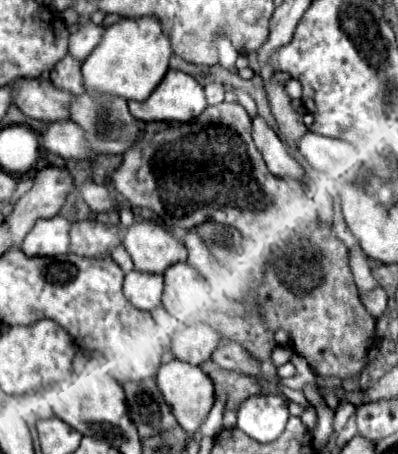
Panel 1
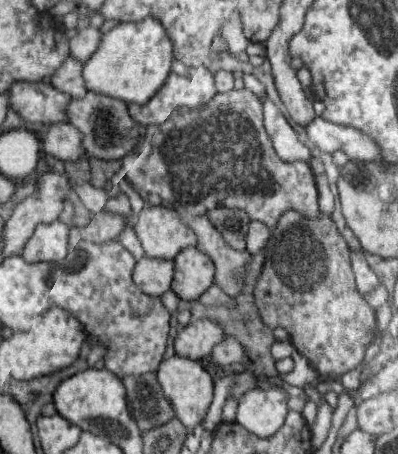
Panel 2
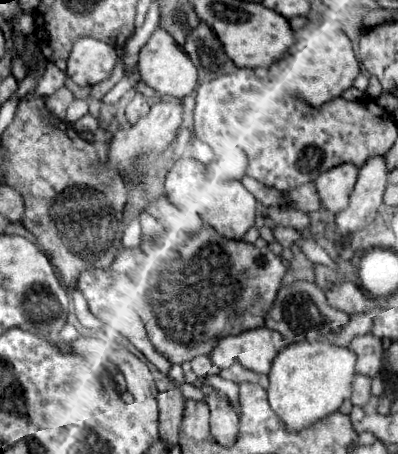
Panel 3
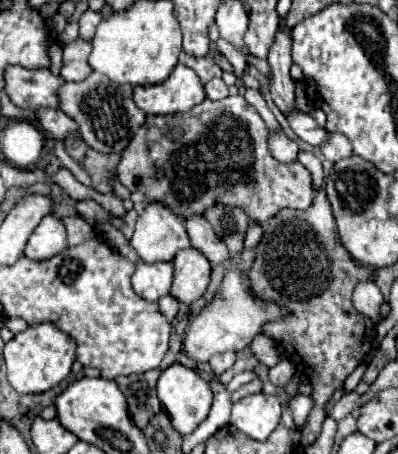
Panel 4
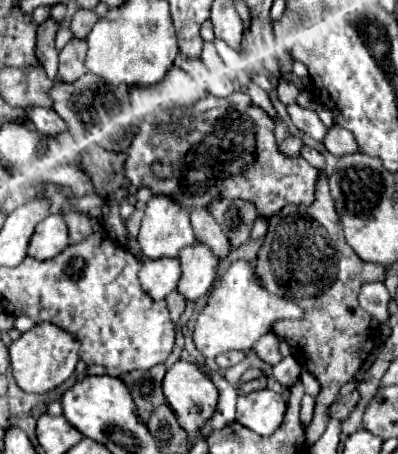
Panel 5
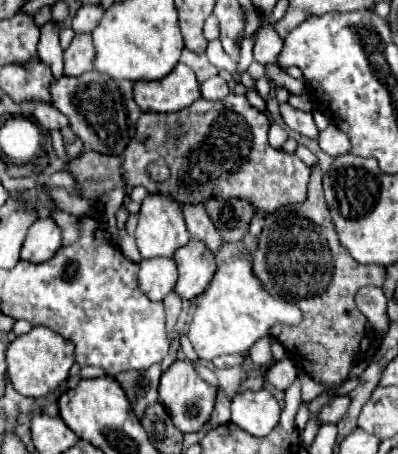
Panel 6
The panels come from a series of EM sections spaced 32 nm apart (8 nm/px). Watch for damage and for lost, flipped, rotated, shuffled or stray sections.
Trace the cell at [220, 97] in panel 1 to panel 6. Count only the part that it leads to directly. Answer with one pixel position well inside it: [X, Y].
[216, 88]

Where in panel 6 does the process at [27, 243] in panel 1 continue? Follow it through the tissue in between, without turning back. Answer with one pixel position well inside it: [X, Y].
[44, 239]

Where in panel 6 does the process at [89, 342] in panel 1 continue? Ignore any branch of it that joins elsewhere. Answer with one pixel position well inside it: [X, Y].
[89, 294]

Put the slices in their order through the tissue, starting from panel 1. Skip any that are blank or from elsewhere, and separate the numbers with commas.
1, 2, 3, 4, 5, 6

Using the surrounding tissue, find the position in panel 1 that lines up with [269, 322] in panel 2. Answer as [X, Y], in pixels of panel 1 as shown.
[270, 327]

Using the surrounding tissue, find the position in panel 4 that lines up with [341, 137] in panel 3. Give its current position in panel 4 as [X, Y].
[34, 285]

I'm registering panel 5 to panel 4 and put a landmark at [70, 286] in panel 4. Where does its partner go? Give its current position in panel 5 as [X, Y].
[75, 284]

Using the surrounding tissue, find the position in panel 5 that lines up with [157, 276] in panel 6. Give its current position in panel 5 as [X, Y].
[162, 274]

